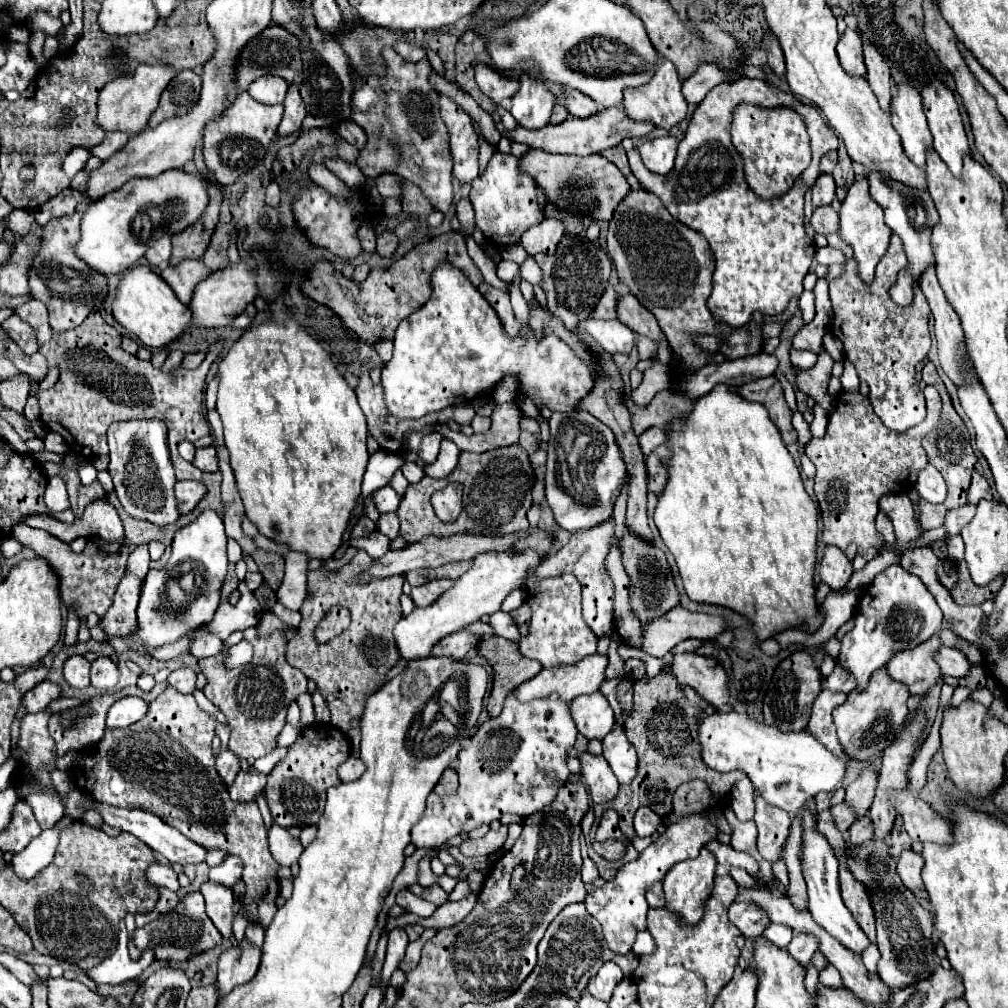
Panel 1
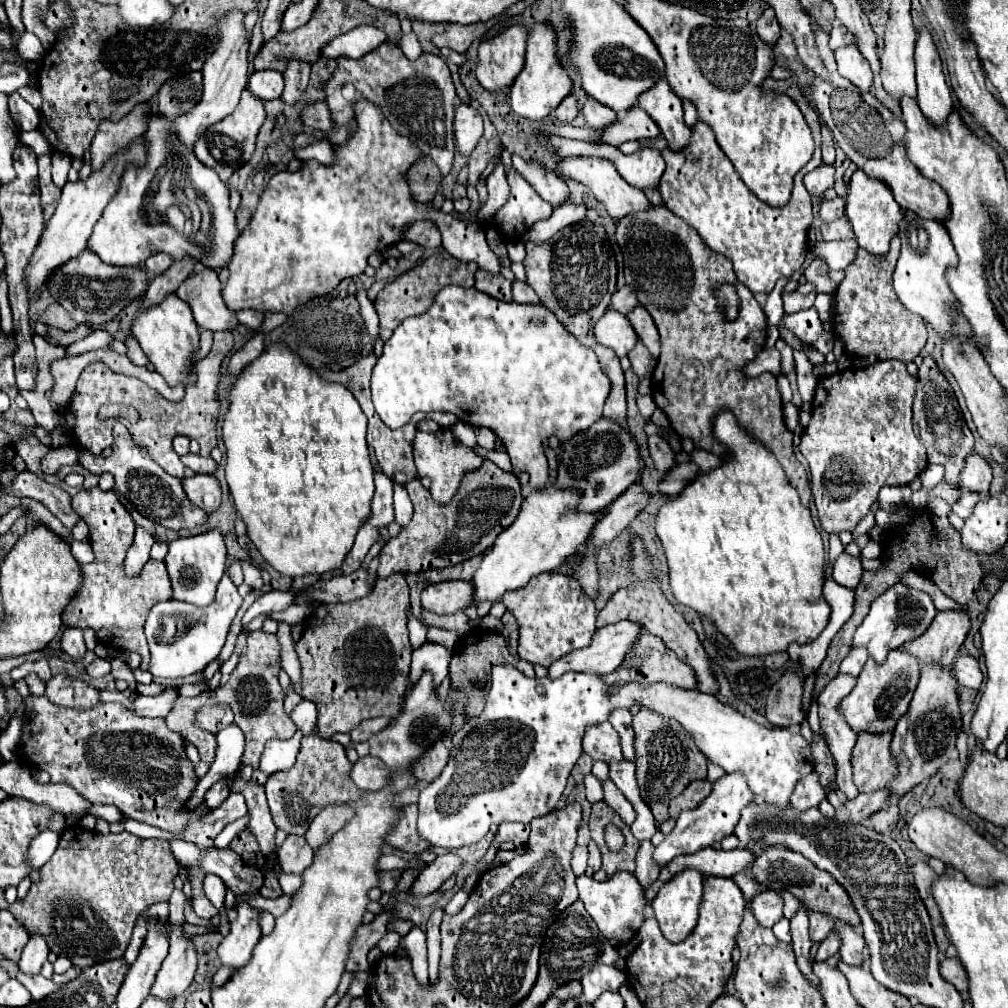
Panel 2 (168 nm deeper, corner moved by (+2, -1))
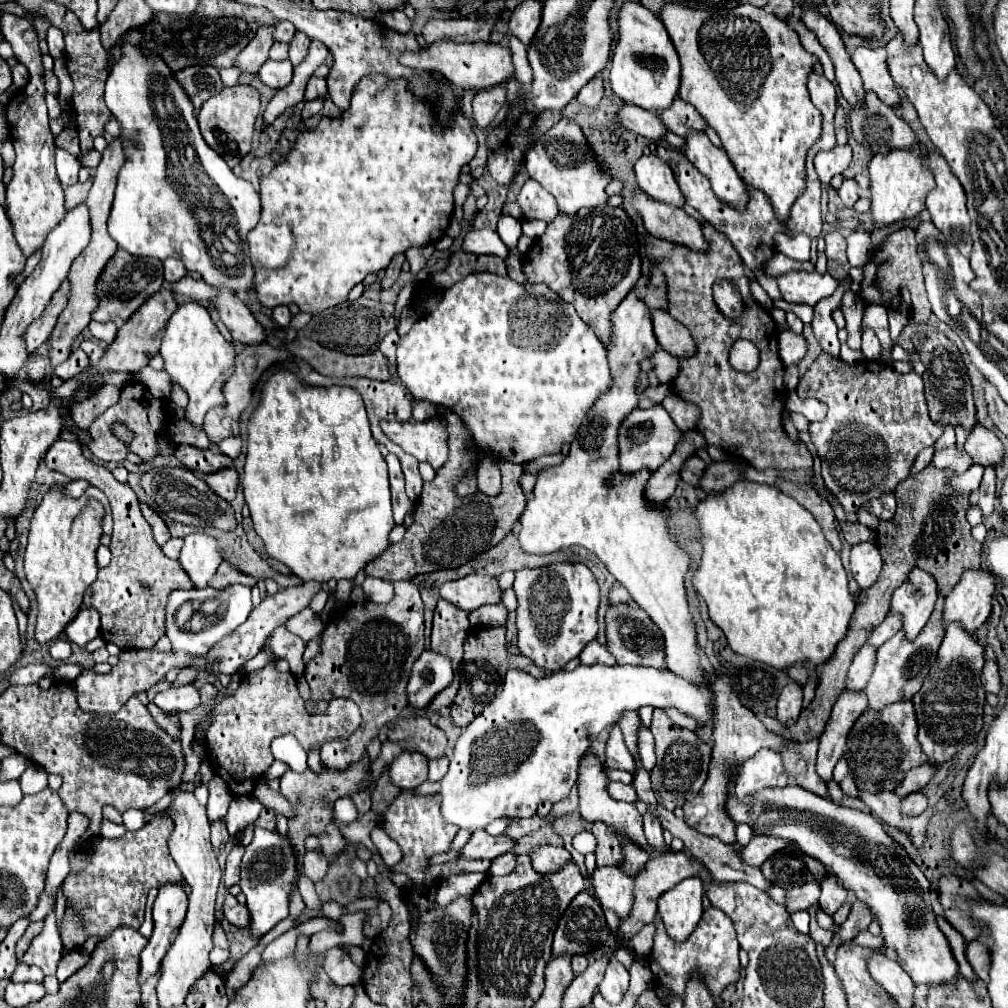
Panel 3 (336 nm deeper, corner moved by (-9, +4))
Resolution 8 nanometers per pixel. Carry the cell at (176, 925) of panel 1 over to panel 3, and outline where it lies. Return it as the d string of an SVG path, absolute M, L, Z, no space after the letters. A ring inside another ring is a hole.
M227 894L225 902L223 902L223 918L227 922L231 922L233 926L241 926L241 928L245 928L249 924L249 912L231 894Z

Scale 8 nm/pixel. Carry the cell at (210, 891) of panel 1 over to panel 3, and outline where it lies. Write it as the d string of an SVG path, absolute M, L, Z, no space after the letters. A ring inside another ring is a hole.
M235 846L235 848L231 850L231 854L227 856L227 862L225 862L225 868L223 868L223 880L225 880L225 886L227 886L227 888L231 888L233 884L239 882L241 856L243 856L243 848L241 848L241 846Z

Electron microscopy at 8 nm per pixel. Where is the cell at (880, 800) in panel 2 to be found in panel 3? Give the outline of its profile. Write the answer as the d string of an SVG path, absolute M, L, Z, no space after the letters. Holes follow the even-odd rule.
M923 764L923 766L917 766L917 768L909 770L909 772L905 774L903 782L899 782L899 784L895 786L893 794L899 796L899 798L905 798L905 796L909 796L909 794L921 790L921 788L931 780L933 772L935 772L935 768L931 768L929 764Z

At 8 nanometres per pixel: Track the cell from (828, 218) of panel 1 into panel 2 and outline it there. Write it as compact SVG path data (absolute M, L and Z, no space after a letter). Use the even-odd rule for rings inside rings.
M836 197L832 201L828 199L822 199L822 205L820 205L820 217L824 223L828 221L836 221L844 215L844 207L846 207L846 201L842 197Z

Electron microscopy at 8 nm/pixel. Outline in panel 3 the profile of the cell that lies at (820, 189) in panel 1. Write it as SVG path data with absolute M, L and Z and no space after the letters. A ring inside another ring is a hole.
M835 146L833 150L821 152L815 158L815 170L823 184L829 184L835 174L843 174L851 162L851 148L849 146Z

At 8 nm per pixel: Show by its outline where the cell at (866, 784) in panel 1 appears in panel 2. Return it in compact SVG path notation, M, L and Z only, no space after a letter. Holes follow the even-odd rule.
M886 731L886 735L858 733L852 749L852 777L858 791L872 793L884 789L886 783L898 775L894 755L890 755L890 741L892 731Z

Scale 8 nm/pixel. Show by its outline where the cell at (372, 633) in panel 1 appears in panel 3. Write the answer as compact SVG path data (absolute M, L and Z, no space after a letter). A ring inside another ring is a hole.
M395 582L395 596L387 604L375 602L357 602L351 604L341 616L327 622L325 632L321 636L319 654L305 666L305 680L311 688L313 700L333 700L333 698L349 698L361 708L361 726L349 738L335 738L321 746L321 762L333 770L343 770L353 764L365 752L365 746L379 730L401 716L401 710L409 704L407 700L407 682L411 676L411 668L415 660L421 656L425 638L423 638L423 602L419 596L419 588L415 582Z

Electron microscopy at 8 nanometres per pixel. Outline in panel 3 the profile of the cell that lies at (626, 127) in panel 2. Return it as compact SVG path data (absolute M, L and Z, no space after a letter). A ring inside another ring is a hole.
M675 98L671 108L663 110L659 114L659 120L669 132L679 134L679 136L685 136L685 130L705 130L707 126L701 114L697 114L697 110L693 110L693 106L689 106L681 98Z

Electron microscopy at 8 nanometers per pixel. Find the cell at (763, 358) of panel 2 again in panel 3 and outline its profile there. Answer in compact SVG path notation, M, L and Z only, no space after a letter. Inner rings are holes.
M783 330L779 334L779 358L785 366L799 364L805 352L807 352L807 342L803 334L799 336L799 334L793 334L791 330Z

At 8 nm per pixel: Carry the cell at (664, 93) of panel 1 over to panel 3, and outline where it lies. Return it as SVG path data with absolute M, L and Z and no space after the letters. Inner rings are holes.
M691 130L685 136L683 154L697 166L699 172L703 172L711 180L711 186L717 198L721 198L723 202L729 202L737 210L745 208L747 194L745 194L743 180L739 178L725 150L713 146L705 132Z

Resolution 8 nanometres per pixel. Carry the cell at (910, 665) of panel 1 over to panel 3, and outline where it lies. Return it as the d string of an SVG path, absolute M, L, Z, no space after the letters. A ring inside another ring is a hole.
M969 570L961 576L961 582L945 596L943 626L959 622L965 632L975 634L991 614L991 596L995 590L995 578L983 570Z

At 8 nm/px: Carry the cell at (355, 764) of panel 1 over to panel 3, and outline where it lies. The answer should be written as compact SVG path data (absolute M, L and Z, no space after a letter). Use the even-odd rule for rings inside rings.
M401 752L389 764L389 778L401 790L413 790L427 780L427 758L417 752Z

